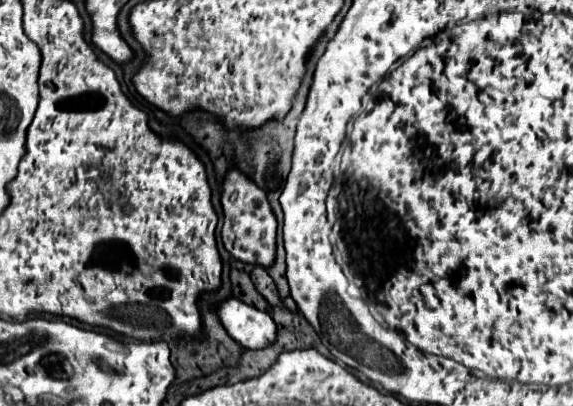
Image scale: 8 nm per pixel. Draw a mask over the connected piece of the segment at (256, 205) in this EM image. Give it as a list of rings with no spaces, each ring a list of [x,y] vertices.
[[[229,170],[223,182],[223,194],[221,194],[221,206],[225,214],[223,230],[221,230],[221,240],[225,250],[247,264],[255,266],[269,266],[275,258],[275,232],[277,232],[277,220],[269,208],[269,202],[243,172],[239,170]]]

